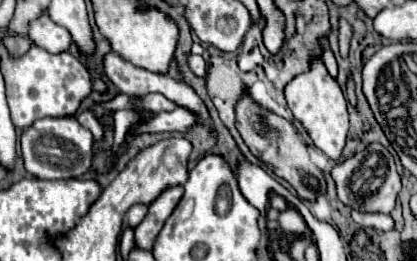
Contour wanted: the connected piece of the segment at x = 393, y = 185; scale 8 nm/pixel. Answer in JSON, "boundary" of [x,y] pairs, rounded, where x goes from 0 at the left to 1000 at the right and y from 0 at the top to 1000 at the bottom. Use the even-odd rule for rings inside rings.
{"boundary":[[[892,548],[873,579],[811,617],[796,640],[796,686],[806,701],[811,762],[863,816],[935,816],[959,732],[959,670],[950,663],[945,609],[911,548]]]}

